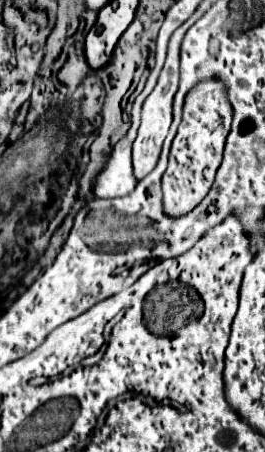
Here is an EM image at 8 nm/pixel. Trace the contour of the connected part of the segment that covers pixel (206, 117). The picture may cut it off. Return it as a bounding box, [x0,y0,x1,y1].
[161,81,233,217]

